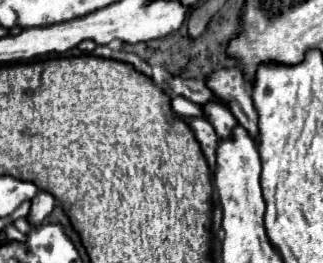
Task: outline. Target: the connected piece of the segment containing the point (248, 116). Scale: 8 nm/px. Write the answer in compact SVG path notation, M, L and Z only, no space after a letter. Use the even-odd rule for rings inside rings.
M239 67L217 69L205 79L205 85L257 139L257 115L251 103L251 87L247 85L243 69L241 71Z

